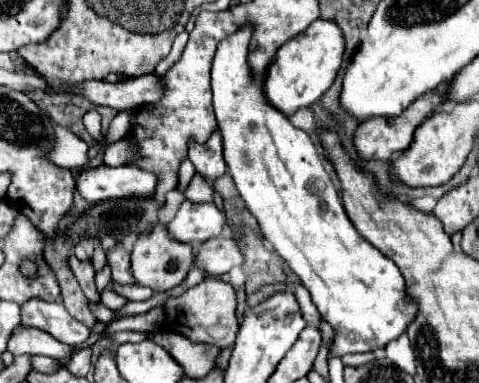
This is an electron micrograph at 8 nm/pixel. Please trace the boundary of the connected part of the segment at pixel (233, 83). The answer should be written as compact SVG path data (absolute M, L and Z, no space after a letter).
M250 27L226 37L212 61L212 93L218 129L224 137L224 161L244 199L248 211L258 219L264 239L276 249L276 253L288 263L288 267L300 277L302 285L310 291L314 305L324 321L334 329L334 355L366 353L386 347L390 341L406 333L408 325L416 319L418 301L408 295L406 281L400 269L378 249L374 249L354 229L346 215L346 209L338 197L338 191L324 169L324 159L306 131L290 125L288 117L268 105L262 95L262 87L250 77L246 65L250 41Z

